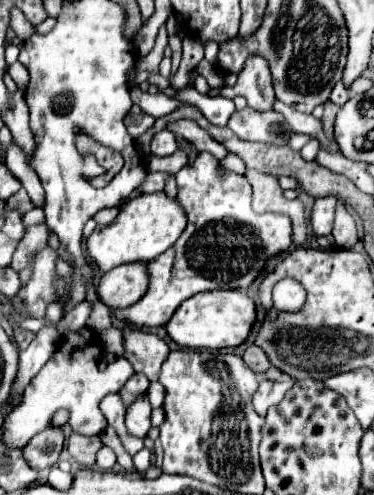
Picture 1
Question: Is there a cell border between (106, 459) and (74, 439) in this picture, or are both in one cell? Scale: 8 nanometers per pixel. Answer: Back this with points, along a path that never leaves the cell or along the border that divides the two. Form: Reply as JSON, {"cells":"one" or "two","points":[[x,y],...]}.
{"cells":"two","points":[[95,468],[97,452],[104,445]]}

